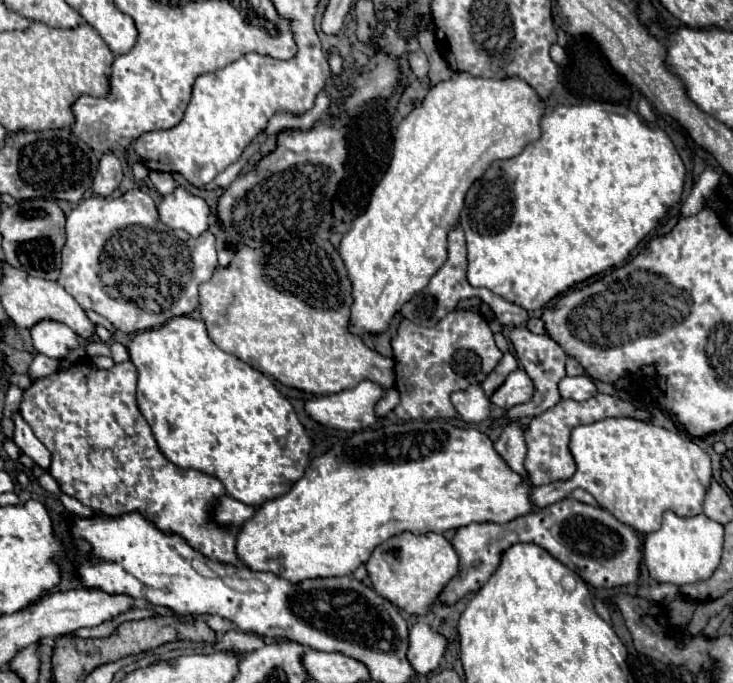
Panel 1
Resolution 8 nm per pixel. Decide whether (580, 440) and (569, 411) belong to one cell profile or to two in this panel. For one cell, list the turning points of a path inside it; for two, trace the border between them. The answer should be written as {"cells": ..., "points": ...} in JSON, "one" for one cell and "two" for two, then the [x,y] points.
{"cells":"two","points":[[570,479],[576,472],[576,462],[570,449],[571,432],[580,425],[592,424],[599,420],[605,420],[605,418],[614,418]]}

